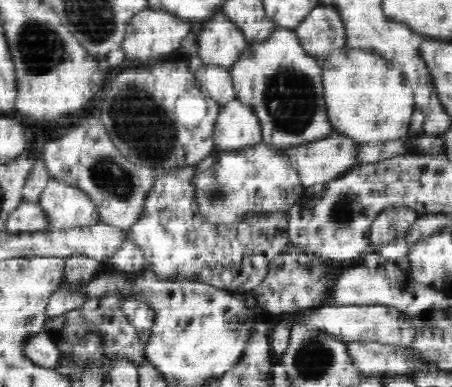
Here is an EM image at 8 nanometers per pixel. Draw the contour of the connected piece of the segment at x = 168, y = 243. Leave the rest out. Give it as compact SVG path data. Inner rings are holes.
M185 166L173 172L162 172L155 179L145 197L144 214L125 234L143 251L148 269L164 279L187 279L229 291L251 291L264 281L270 263L290 244L287 234L287 211L259 212L258 215L246 215L240 225L217 225L209 223L201 216L200 207L194 199L192 184L194 167Z

